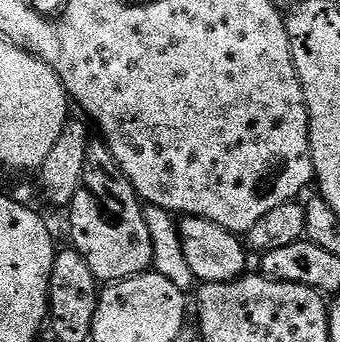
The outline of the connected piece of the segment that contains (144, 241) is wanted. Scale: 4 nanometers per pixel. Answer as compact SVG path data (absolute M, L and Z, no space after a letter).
M105 142L91 143L88 150L88 158L84 162L84 178L80 182L80 190L76 190L76 198L72 198L72 202L68 205L68 213L70 212L70 240L69 243L81 254L84 262L88 262L88 270L92 270L92 274L99 282L117 282L127 280L133 276L138 276L142 272L149 272L153 262L153 246L152 234L148 232L148 225L144 220L142 213L143 201L139 200L136 190L132 186L132 182L128 182L128 178L124 174L124 170L120 170L120 166L116 162L116 158L112 154L112 150Z

